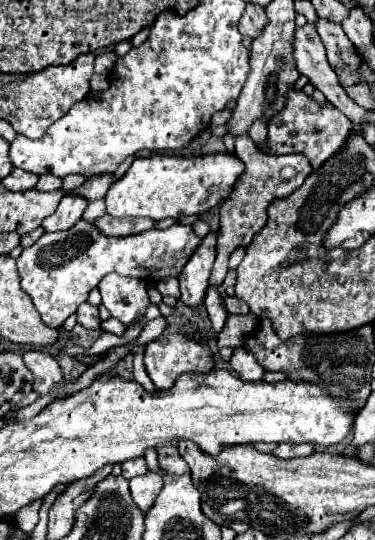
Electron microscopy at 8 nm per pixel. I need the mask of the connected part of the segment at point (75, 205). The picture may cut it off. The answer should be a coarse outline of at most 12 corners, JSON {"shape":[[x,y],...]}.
{"shape":[[64,194],[58,210],[42,222],[44,232],[70,230],[88,202]]}

